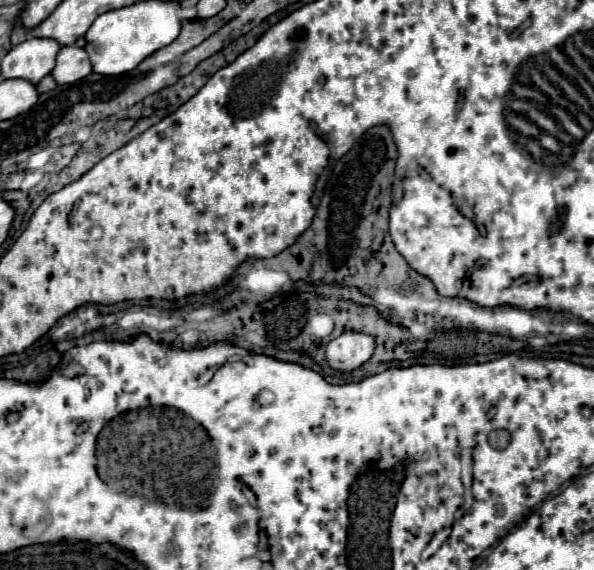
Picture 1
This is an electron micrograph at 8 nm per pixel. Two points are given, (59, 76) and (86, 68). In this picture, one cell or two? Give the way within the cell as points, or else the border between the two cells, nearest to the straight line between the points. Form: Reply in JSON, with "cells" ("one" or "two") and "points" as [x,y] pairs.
{"cells":"one","points":[[72,68]]}

